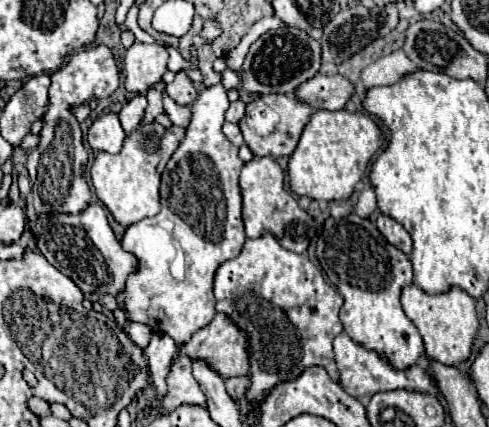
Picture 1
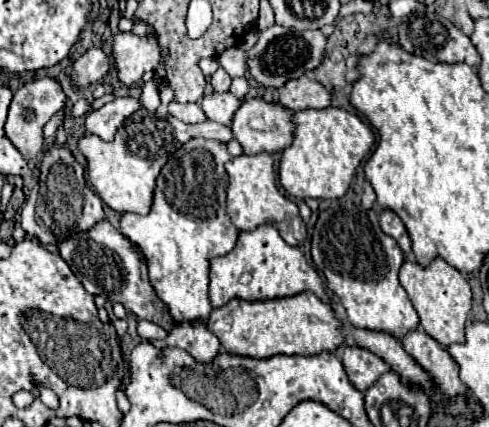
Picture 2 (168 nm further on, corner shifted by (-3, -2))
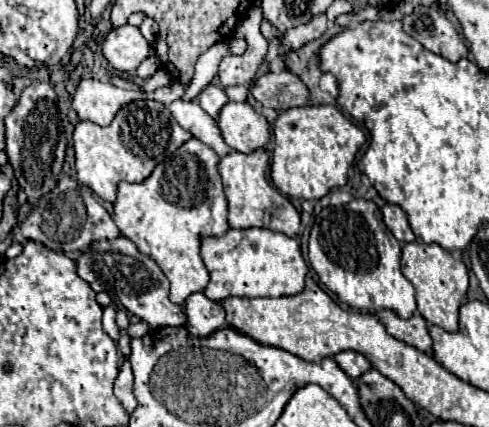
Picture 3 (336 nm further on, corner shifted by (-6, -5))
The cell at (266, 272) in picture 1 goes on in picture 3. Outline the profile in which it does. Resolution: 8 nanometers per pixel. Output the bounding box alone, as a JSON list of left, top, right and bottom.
[200,229,308,301]

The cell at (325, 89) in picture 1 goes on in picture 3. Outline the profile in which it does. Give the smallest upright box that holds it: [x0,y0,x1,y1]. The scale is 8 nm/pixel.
[252,71,308,111]

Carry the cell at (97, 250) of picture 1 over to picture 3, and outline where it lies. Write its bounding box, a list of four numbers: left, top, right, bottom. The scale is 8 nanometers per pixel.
[78,237,188,329]

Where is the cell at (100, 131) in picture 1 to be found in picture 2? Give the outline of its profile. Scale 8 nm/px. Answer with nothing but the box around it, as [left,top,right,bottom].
[85,98,139,142]

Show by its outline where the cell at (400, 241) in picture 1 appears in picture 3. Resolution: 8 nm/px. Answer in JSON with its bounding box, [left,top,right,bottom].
[382,203,414,243]

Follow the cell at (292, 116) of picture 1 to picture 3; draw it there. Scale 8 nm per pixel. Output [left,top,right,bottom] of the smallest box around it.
[216,103,270,153]

